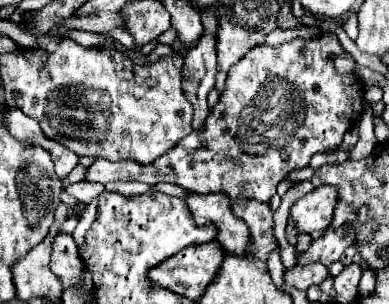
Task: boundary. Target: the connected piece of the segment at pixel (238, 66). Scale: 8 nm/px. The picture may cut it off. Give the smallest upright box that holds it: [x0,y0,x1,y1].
[87,33,363,201]

